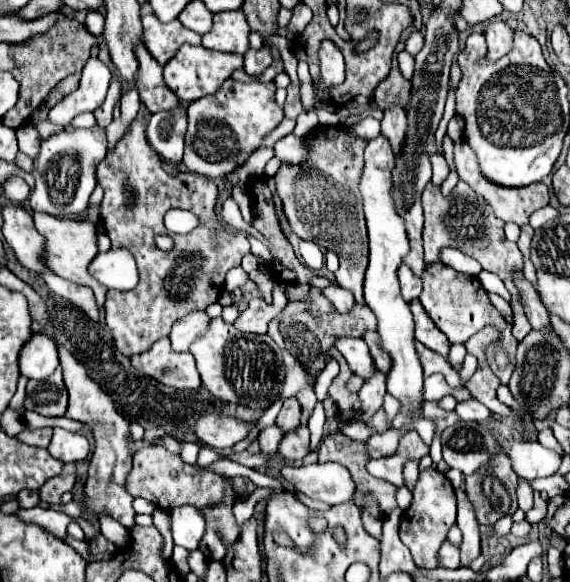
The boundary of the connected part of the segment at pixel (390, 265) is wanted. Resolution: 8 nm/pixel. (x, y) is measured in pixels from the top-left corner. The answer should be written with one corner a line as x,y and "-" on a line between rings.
382,133
374,137
372,141
368,141
364,159
366,159
366,165
364,165
360,191
364,197
364,215
366,215
368,239
370,239
370,263
368,263
366,279
364,279
364,301
378,319
380,345
392,361
392,367
388,373
388,393
400,401
400,411
394,417
392,425
396,429
404,429
422,417
422,403
424,403
424,373
422,373
422,365
414,347
414,341
416,341
414,321
412,321
408,303
400,295
398,277
396,277
396,269
400,267
402,257
408,253
408,237
406,237
404,223
396,215
392,197
390,197
390,187
392,187
390,171
394,167
394,151
390,147
390,141
386,141

